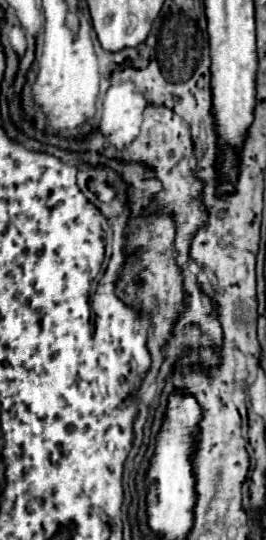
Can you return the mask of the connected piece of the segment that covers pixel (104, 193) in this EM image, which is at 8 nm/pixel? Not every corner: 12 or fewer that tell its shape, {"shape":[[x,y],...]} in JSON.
{"shape":[[91,180],[89,188],[99,196],[99,200],[109,202],[115,196],[105,182]]}

